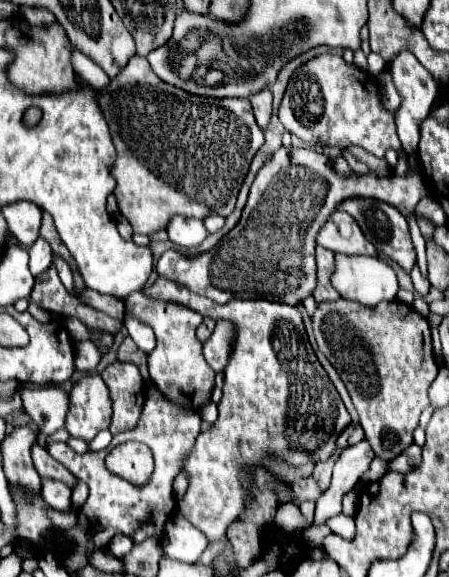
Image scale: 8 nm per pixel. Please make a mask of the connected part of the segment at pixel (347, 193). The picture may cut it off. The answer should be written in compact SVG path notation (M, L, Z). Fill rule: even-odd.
M280 147L270 161L264 163L264 167L258 171L250 195L246 201L246 207L242 211L242 217L238 225L226 233L210 251L198 253L194 257L182 255L180 251L166 251L156 267L160 275L166 275L188 289L194 289L194 293L202 293L218 303L228 303L232 299L266 299L286 305L300 305L312 291L316 289L316 259L314 259L314 247L316 237L322 225L328 221L328 217L338 209L338 205L346 199L354 197L370 197L384 201L392 207L396 207L402 215L414 215L416 203L428 193L428 181L422 173L410 171L408 177L394 175L392 179L380 179L374 173L360 175L354 179L346 179L330 169L330 159L312 151L312 149L298 149L298 147Z

